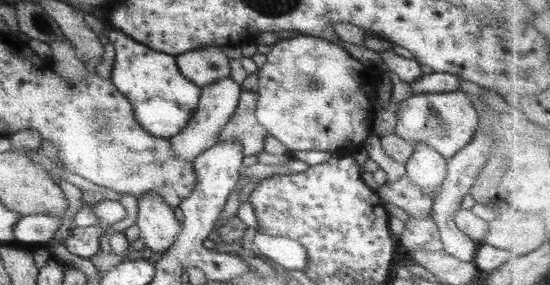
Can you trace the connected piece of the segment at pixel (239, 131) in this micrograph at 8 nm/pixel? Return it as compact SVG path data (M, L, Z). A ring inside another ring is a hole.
M243 89L236 112L218 135L218 143L236 141L242 145L244 156L262 152L268 133L257 123L254 112L256 105L257 94Z

